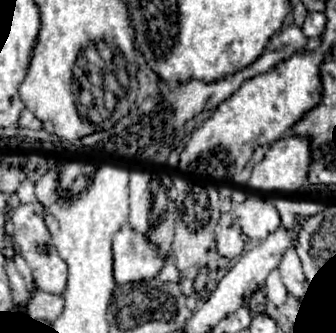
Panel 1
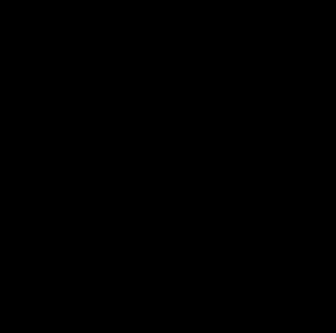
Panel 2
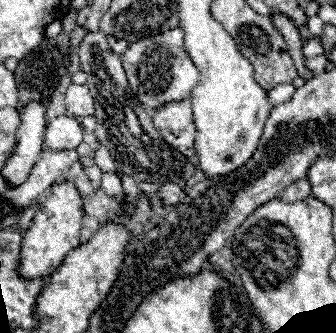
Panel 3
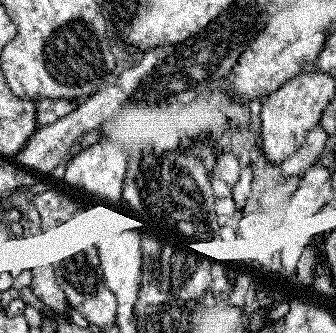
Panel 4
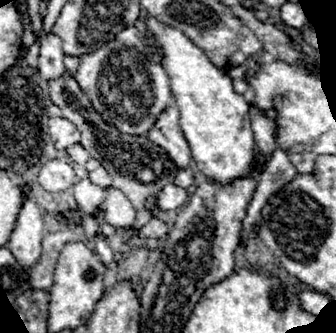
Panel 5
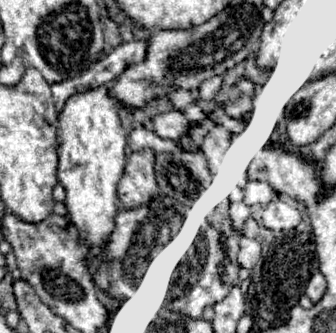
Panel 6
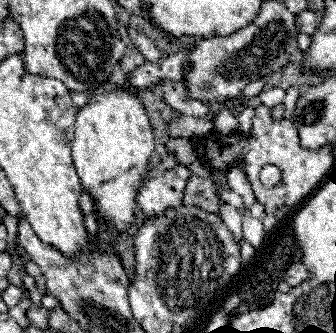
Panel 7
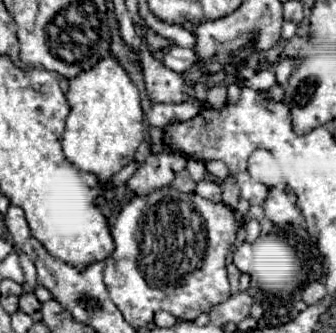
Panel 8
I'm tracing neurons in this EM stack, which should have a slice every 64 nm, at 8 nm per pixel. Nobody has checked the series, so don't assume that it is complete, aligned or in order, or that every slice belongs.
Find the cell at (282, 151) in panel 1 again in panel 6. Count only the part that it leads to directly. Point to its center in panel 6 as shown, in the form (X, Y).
(316, 106)

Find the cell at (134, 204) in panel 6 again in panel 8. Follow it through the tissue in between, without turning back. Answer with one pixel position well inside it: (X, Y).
(157, 173)

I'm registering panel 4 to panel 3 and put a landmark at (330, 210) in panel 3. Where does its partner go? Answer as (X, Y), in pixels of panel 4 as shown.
(6, 91)

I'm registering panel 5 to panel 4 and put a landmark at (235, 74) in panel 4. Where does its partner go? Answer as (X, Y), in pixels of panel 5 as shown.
(144, 278)

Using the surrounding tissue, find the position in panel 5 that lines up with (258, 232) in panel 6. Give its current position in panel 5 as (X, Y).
(64, 152)

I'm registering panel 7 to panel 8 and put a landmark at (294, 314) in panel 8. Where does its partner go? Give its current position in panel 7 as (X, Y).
(275, 298)

